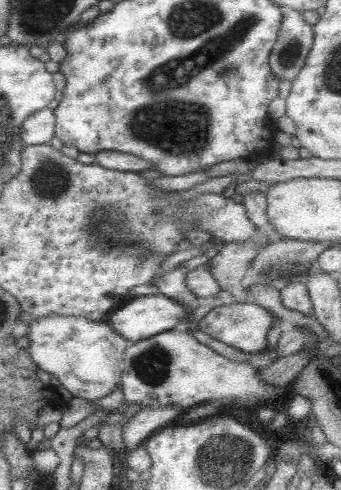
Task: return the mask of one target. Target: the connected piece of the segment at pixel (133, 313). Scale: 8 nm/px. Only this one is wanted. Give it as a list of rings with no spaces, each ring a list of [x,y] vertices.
[[[155,294],[129,297],[119,308],[110,313],[104,321],[122,339],[126,339],[128,342],[140,341],[140,339],[146,339],[148,336],[179,328],[182,322],[187,321],[185,308],[175,302],[168,299],[168,297]]]

